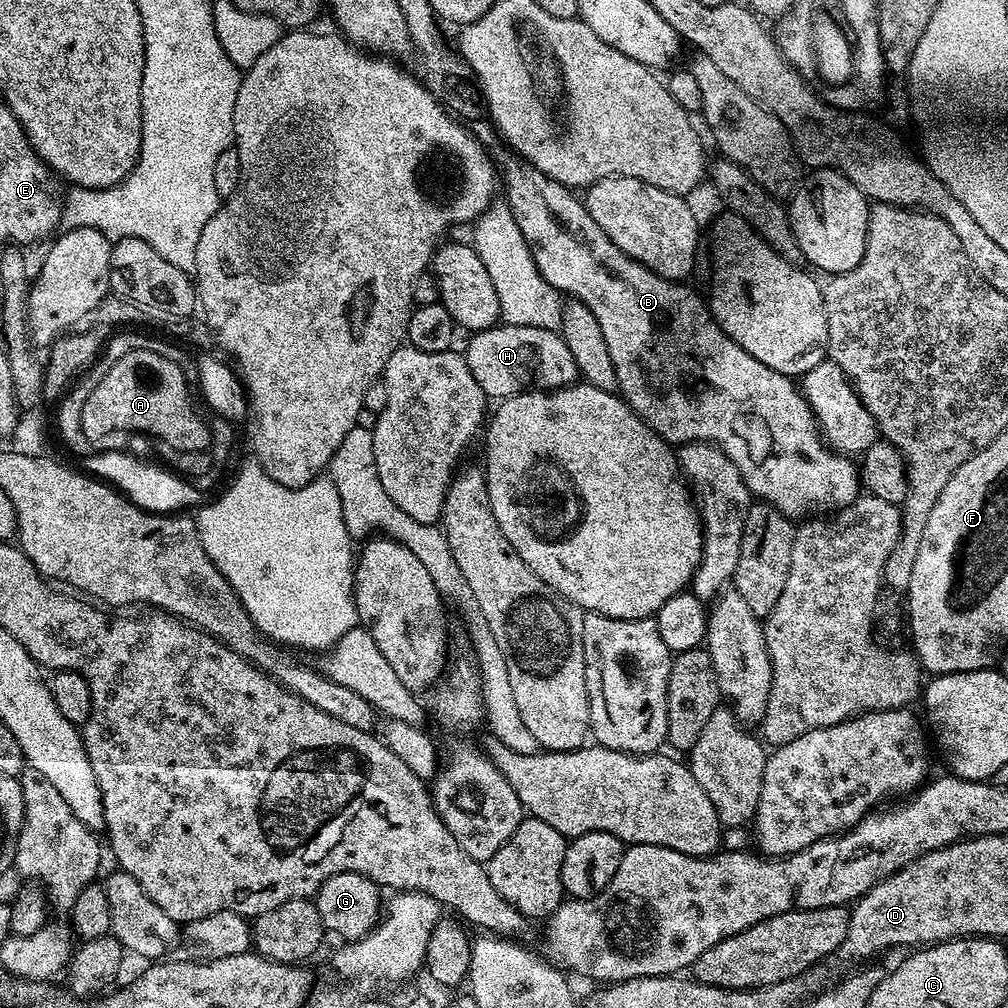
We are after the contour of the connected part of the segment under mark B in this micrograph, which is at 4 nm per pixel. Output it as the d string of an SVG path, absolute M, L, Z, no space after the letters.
M503 150L497 156L494 156L495 163L498 165L498 176L502 181L502 196L508 205L510 214L514 222L518 222L518 230L522 230L522 238L532 251L534 262L542 274L542 278L557 292L573 300L581 300L594 314L599 328L602 330L602 338L606 338L606 350L610 350L610 362L614 364L614 374L618 374L619 395L628 403L636 413L641 416L648 425L653 428L663 440L668 441L673 446L681 444L691 444L693 442L707 442L717 446L729 446L728 444L752 444L752 476L750 472L750 491L757 501L772 504L789 518L812 518L817 514L831 514L839 509L853 504L857 496L861 495L862 485L860 483L860 473L857 465L849 457L835 452L826 443L821 431L820 425L816 423L816 417L812 415L812 408L808 405L808 399L804 397L803 391L798 387L797 381L791 376L783 376L778 370L770 370L770 366L762 366L758 358L746 354L738 342L734 342L725 332L720 329L716 319L712 317L709 305L700 301L700 296L695 292L695 287L687 288L687 283L667 280L658 274L654 274L642 262L627 256L590 218L587 208L584 206L583 199L573 189L565 184L559 184L554 178L542 174L533 166L525 162L519 155L511 151Z

